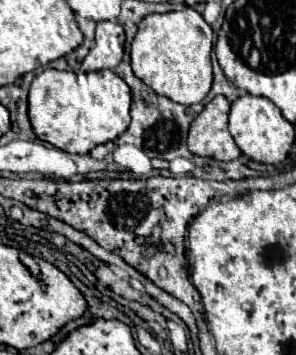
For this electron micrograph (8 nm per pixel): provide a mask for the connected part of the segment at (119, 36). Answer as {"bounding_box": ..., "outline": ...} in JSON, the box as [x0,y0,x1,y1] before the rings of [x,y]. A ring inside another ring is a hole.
{"bounding_box":[81,22,125,71],"outline":[[[98,22],[95,29],[95,47],[81,61],[81,71],[115,69],[124,55],[125,33],[119,23]]]}

